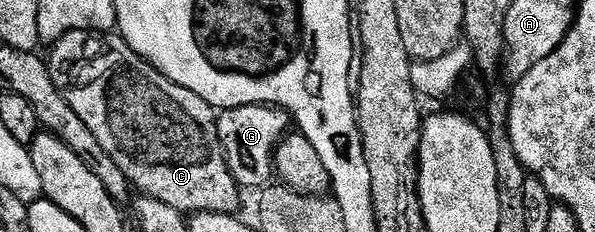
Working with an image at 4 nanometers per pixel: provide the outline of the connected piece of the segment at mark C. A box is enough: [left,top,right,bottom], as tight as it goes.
[65,33,242,215]

